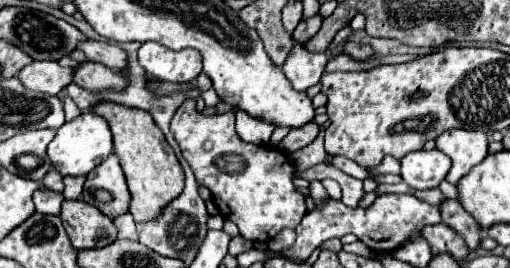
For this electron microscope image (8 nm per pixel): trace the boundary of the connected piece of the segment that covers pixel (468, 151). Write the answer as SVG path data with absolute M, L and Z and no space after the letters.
M451 129L441 133L435 139L439 151L451 157L453 167L447 173L449 183L457 183L463 175L467 175L477 163L481 163L487 155L487 135L483 131L467 131L467 129Z

